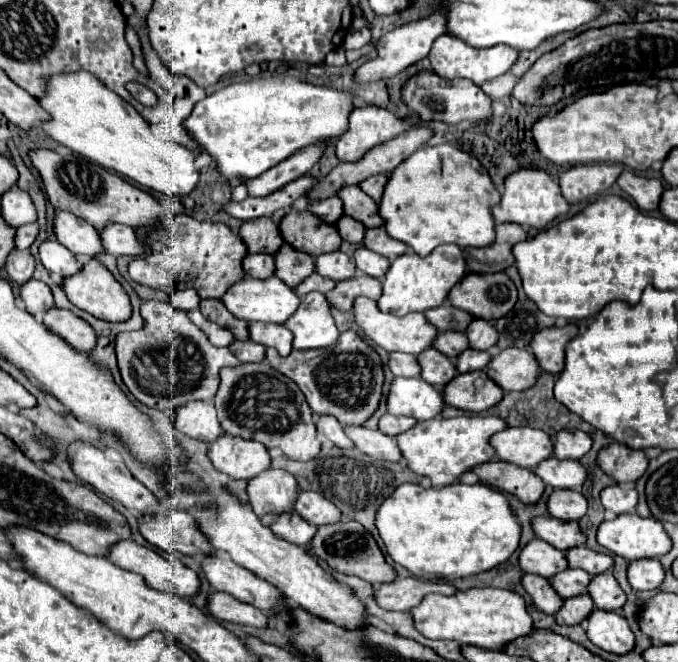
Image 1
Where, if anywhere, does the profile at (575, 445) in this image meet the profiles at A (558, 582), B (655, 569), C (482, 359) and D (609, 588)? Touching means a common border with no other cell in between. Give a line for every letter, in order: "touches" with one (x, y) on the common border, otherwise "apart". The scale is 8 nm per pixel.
A: apart
B: apart
C: apart
D: apart

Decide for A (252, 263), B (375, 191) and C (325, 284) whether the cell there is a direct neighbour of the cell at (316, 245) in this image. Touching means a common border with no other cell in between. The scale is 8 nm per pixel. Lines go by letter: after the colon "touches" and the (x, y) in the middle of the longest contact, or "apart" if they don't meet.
A: apart
B: apart
C: apart

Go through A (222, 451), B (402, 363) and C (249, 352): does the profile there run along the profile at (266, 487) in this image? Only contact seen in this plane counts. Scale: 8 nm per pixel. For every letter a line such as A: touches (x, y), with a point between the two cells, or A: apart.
A: touches (259, 475)
B: apart
C: apart

